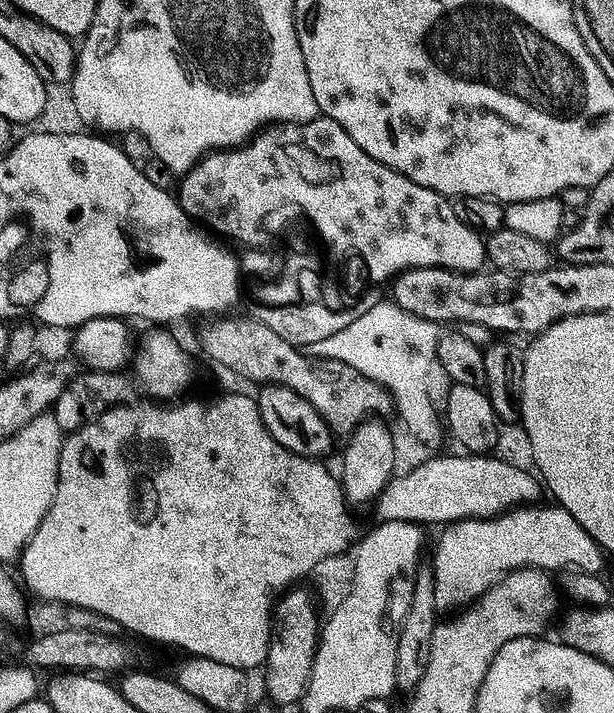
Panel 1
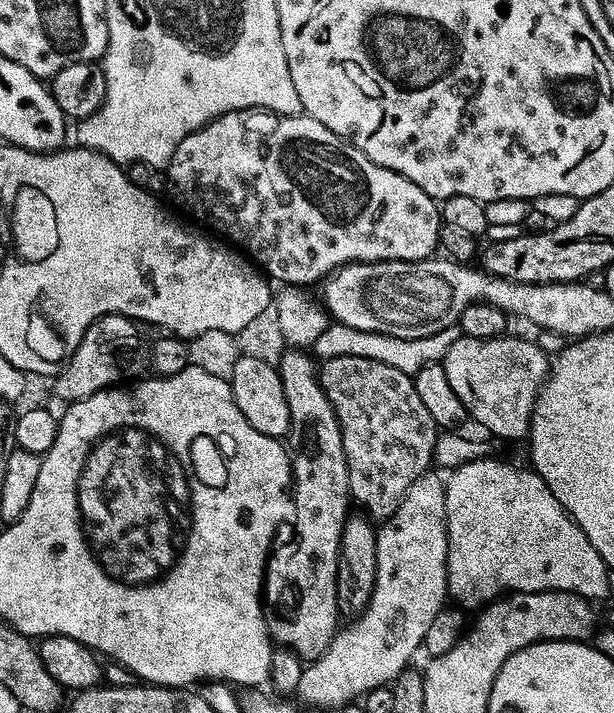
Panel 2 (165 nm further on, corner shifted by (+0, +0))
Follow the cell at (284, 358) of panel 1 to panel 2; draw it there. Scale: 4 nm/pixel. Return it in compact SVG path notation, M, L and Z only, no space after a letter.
M336 357L323 361L318 371L322 390L326 398L330 398L336 416L340 420L340 429L344 432L344 449L348 459L352 500L360 503L365 508L361 509L373 521L386 522L396 513L410 486L418 482L418 478L425 476L433 467L438 439L434 418L430 418L430 410L426 410L422 394L418 394L415 379L393 366L383 365L382 362L364 357Z

